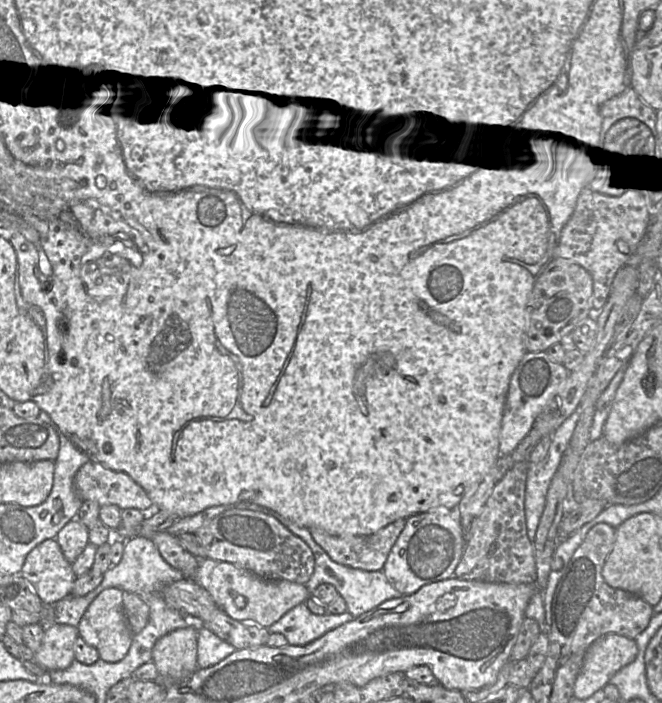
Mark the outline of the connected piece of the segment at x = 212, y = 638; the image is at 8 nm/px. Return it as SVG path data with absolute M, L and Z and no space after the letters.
M206 627L197 630L197 659L199 668L213 666L230 654L236 648L218 637Z

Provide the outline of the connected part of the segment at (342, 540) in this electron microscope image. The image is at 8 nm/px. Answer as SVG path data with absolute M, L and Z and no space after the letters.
M398 519L374 534L363 536L337 536L316 527L308 529L315 542L333 561L365 571L383 571L405 525L406 519Z

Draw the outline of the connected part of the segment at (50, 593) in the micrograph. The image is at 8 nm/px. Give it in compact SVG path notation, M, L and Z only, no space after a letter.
M47 539L35 546L26 556L20 574L31 584L41 601L56 603L68 597L77 576L55 539Z

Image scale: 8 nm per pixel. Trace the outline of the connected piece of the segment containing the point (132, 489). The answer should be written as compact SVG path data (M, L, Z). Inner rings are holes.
M89 460L74 477L76 494L82 501L91 500L101 507L116 505L120 509L136 508L150 511L153 501L145 489L127 473L112 470Z

